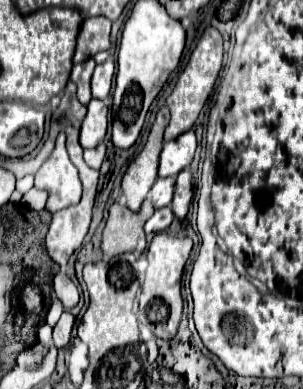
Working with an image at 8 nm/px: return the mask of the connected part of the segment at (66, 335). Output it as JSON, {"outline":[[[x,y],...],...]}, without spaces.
{"outline":[[[63,312],[63,314],[61,314],[57,326],[53,328],[53,340],[55,340],[55,346],[57,346],[57,348],[63,348],[63,346],[69,344],[73,322],[75,322],[75,316],[73,316],[73,314],[69,314],[69,312]]]}

